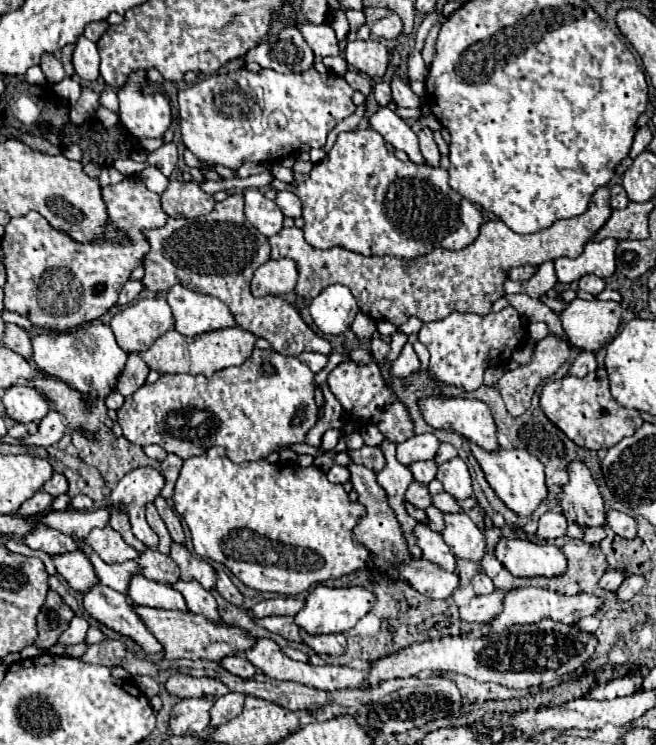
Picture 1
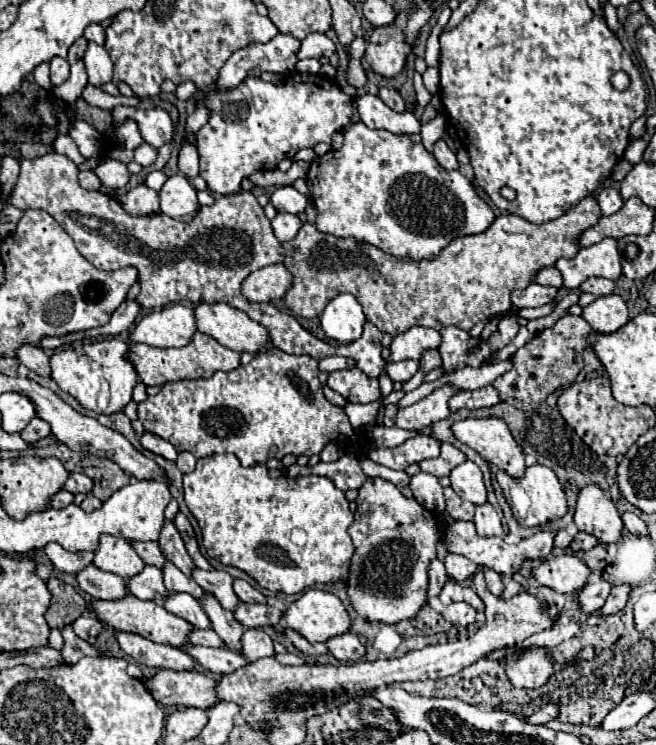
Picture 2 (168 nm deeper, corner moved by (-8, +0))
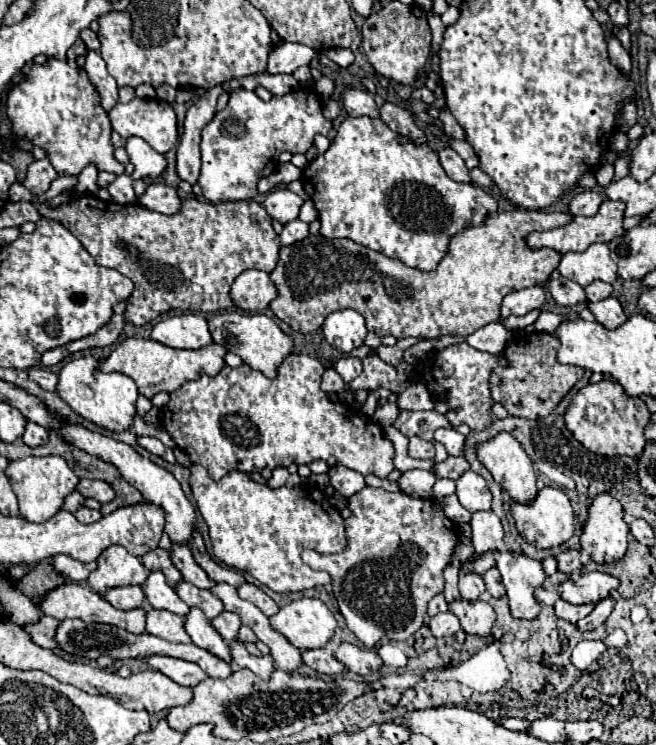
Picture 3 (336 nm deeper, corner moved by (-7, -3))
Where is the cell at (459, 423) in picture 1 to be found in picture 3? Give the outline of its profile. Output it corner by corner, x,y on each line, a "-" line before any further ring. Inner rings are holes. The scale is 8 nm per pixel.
499,432
491,440
477,444
475,454
477,454
479,462
491,472
495,482
501,484
513,500
517,500
517,502
531,502
533,500
533,496
537,494
537,478
535,478
533,464
529,460
529,456
525,454
525,450
521,448
521,444
509,432

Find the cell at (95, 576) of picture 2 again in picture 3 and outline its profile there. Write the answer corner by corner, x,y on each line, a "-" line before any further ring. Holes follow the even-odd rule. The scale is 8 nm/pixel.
119,586
119,588
109,588
103,598
119,608
119,610
131,610
131,608
139,608
145,600
145,594
141,590
141,586

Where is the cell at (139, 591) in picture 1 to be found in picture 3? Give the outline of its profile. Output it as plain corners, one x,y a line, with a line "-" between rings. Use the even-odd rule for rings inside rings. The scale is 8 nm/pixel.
191,606
187,616
185,616
185,632
191,636
191,640
209,650
211,654
223,658
223,660
231,660
231,654
229,654
229,646
227,642
223,642
223,638
219,636
219,632
215,632
211,620
203,614
201,608
197,606

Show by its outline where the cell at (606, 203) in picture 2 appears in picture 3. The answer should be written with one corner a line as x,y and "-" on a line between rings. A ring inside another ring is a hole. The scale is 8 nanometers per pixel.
585,190
575,194
569,212
575,216
595,216
595,212
599,212
599,204
603,204
603,196
593,190

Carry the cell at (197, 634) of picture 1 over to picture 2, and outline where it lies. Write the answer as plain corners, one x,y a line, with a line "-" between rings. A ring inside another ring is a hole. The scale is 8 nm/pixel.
128,595
124,599
118,599
118,601
94,601
92,603
92,611
94,615
106,623
108,627
112,627
114,631
128,631
128,633
138,633
150,641
156,641
156,643
168,643
168,645
174,645
174,647
180,647
186,641
186,633
192,631
194,627
188,625
184,619
168,613
162,605
158,605
156,601
140,601
138,597
134,595

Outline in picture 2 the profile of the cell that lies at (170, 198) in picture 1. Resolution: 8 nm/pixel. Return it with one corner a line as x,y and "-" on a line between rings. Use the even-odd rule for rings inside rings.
184,175
168,177
158,195
160,211
172,219
190,219
200,207
196,199
196,189
188,183

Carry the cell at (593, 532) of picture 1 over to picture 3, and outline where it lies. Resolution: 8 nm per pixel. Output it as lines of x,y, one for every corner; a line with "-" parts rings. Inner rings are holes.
563,550
557,556
557,562
559,562
559,570
565,572
565,574
581,570
583,568
583,564
581,564
581,550

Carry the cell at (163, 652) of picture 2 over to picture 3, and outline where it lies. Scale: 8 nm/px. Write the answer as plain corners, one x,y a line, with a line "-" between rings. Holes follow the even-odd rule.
145,656
141,658
149,668
163,672
165,676
169,676
171,680
175,680
177,684
183,686
195,686
205,678
205,672
187,660
179,660
179,658
171,658
171,656

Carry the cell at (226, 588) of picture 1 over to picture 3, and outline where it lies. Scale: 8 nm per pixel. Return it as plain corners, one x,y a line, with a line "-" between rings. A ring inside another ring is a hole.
243,584
243,586
239,586
237,588
237,592
239,592
239,596
243,598
243,600
249,600
249,602
253,602
265,616
273,616
277,610
279,610
279,606
259,588
259,586
253,586
253,584

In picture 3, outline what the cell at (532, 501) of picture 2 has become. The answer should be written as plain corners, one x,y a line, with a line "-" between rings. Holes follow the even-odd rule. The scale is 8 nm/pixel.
557,486
541,488
529,504
519,504
519,502
511,500
511,514
515,518
519,534
527,542
535,544
537,548
549,550
553,546
559,546
561,542
569,540
573,536
573,530
575,530
575,512
571,508
571,502
569,502
567,494

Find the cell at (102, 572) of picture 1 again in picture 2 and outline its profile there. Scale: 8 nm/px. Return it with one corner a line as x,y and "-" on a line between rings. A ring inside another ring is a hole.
146,565
140,575
128,579
128,591
138,599
152,599
156,603
170,595
170,591
164,587
162,571
152,565

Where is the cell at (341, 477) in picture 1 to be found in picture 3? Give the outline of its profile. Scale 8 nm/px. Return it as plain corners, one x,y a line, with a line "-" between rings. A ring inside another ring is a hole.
335,464
335,468
329,468
329,486
333,486
337,494
349,498
365,486
365,480
359,472
351,472
349,468
339,468
339,464

